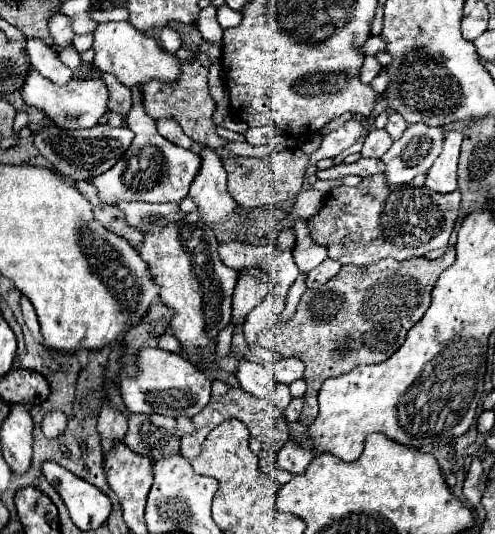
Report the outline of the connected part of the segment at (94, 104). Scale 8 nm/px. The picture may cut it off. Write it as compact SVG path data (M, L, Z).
M35 66L29 68L19 94L27 106L35 106L35 108L43 110L45 116L51 118L53 124L63 126L63 128L77 128L77 126L91 128L91 126L95 126L97 120L107 112L107 100L109 100L107 84L101 78L91 78L91 80L73 78L67 84L55 84L49 78L41 76Z

